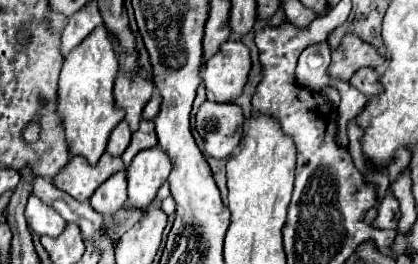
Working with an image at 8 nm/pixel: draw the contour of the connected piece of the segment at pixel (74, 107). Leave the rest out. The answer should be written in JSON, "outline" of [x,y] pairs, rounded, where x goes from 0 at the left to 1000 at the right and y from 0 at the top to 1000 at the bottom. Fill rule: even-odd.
{"outline":[[[249,95],[201,155],[182,193],[153,223],[153,254],[139,307],[139,405],[134,428],[153,473],[153,511],[163,542],[167,595],[201,595],[215,625],[230,625],[249,587],[268,489],[297,451],[287,413],[273,405],[273,299],[282,277],[282,231],[258,148]]]}

